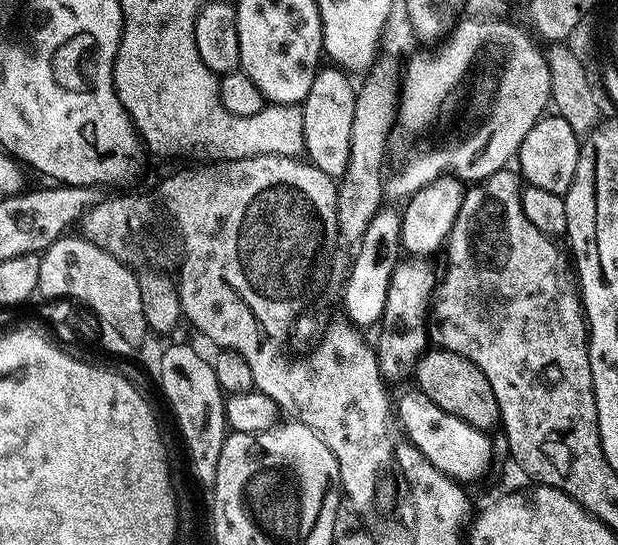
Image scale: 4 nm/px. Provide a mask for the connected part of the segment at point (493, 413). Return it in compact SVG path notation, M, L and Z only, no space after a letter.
M438 352L431 358L428 356L418 366L418 390L423 392L434 405L441 407L441 411L445 411L449 415L457 415L457 419L461 419L473 427L491 431L494 425L498 426L501 421L499 404L497 395L493 395L493 387L489 387L489 379L485 379L485 375L468 357L462 357L459 353Z

